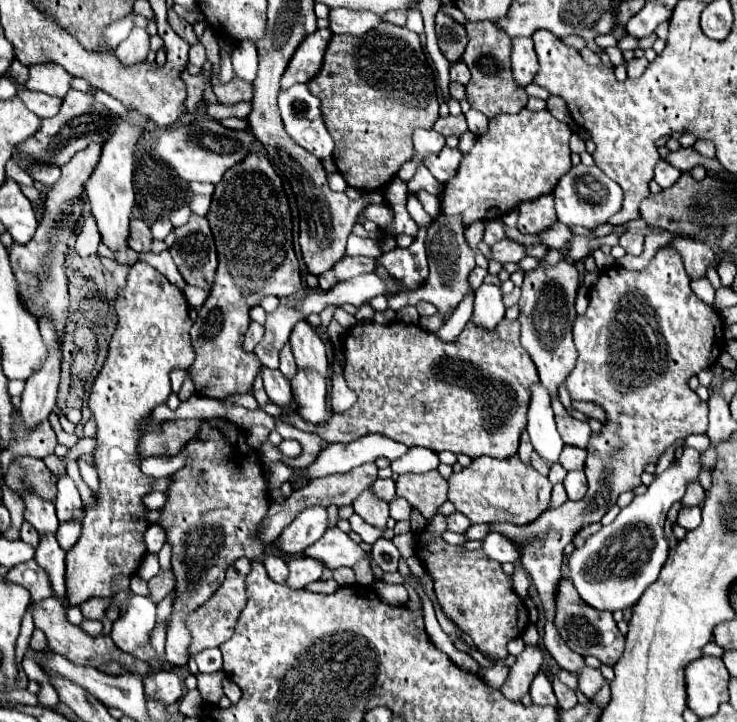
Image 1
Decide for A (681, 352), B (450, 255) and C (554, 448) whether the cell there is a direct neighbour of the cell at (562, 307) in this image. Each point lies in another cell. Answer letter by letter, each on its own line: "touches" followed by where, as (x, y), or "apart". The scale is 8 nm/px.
A: touches (574, 347)
B: apart
C: touches (546, 390)

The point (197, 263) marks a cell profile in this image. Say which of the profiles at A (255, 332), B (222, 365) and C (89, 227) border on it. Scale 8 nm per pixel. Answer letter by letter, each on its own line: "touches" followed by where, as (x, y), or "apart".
A: apart
B: touches (215, 250)
C: apart

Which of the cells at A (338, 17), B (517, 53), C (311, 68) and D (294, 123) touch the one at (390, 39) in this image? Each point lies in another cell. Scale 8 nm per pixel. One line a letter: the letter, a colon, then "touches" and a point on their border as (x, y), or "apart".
A: touches (358, 36)
B: apart
C: touches (326, 49)
D: touches (322, 118)

